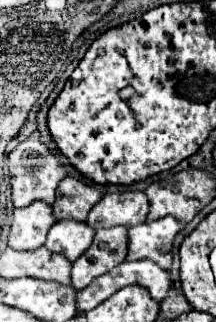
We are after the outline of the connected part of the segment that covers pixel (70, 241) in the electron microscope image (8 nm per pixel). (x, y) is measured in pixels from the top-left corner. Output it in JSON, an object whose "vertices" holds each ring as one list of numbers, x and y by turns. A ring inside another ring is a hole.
{"vertices":[[64,219,50,227,44,247,52,253,62,253,68,261,74,261,92,245,92,239,94,231,88,229,86,223]]}

